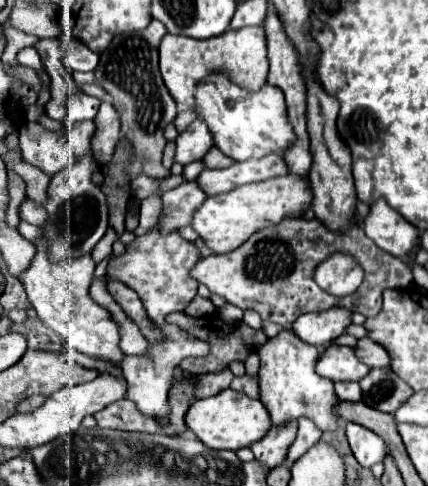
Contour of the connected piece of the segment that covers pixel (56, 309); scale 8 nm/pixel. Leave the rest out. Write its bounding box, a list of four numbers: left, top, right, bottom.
[20,238,124,368]

